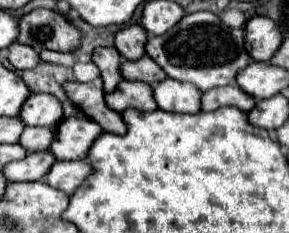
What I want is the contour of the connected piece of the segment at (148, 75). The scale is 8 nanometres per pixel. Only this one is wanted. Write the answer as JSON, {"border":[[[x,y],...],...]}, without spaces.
{"border":[[[147,54],[135,62],[125,60],[123,62],[123,78],[125,80],[143,80],[147,84],[157,84],[161,80],[167,78],[165,70],[161,70],[153,58],[149,58]]]}

